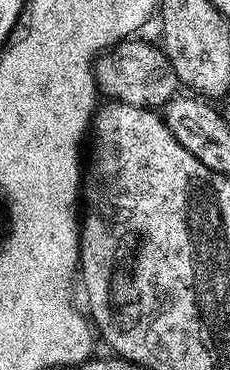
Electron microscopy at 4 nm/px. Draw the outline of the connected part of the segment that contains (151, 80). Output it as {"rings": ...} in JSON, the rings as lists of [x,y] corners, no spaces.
{"rings":[[[129,38],[100,53],[96,58],[94,71],[96,87],[104,92],[109,101],[129,104],[139,108],[160,110],[177,95],[178,77],[171,62],[164,57],[163,47],[147,44],[140,38]]]}

